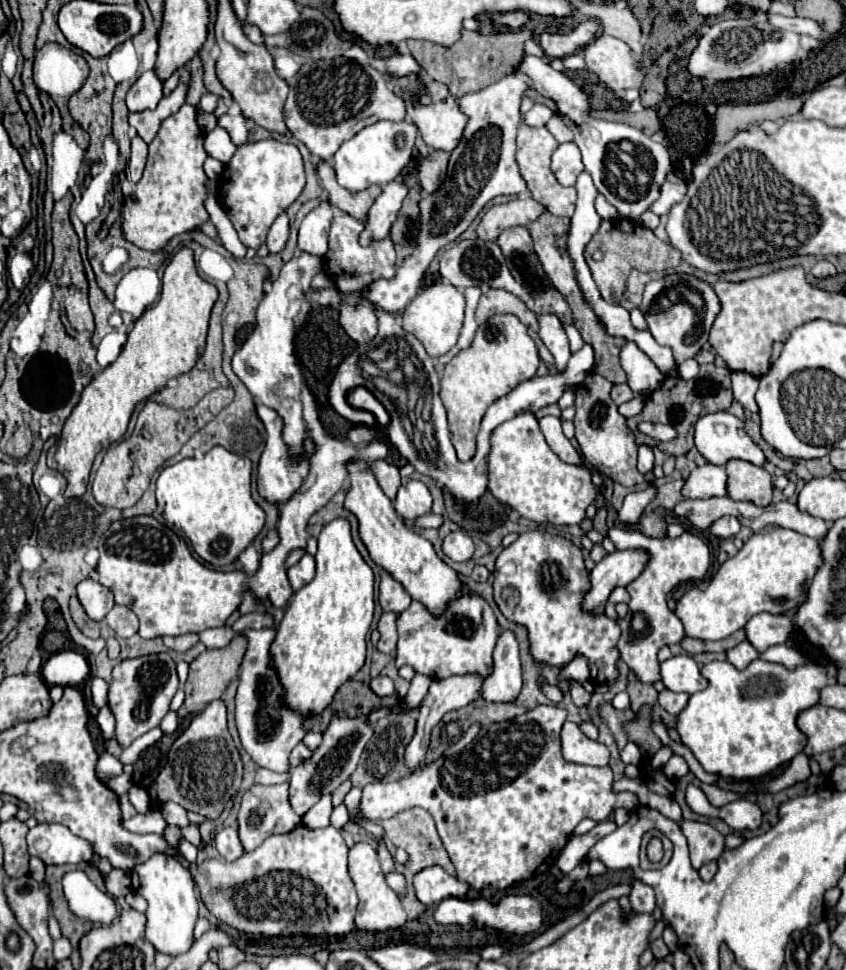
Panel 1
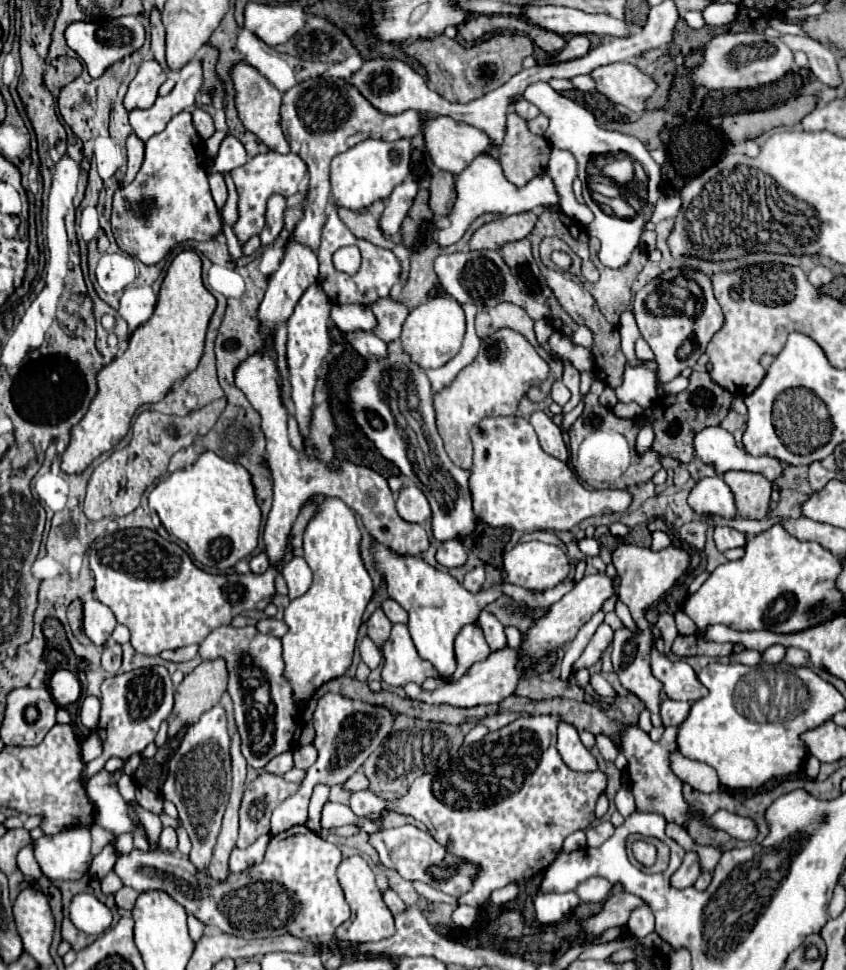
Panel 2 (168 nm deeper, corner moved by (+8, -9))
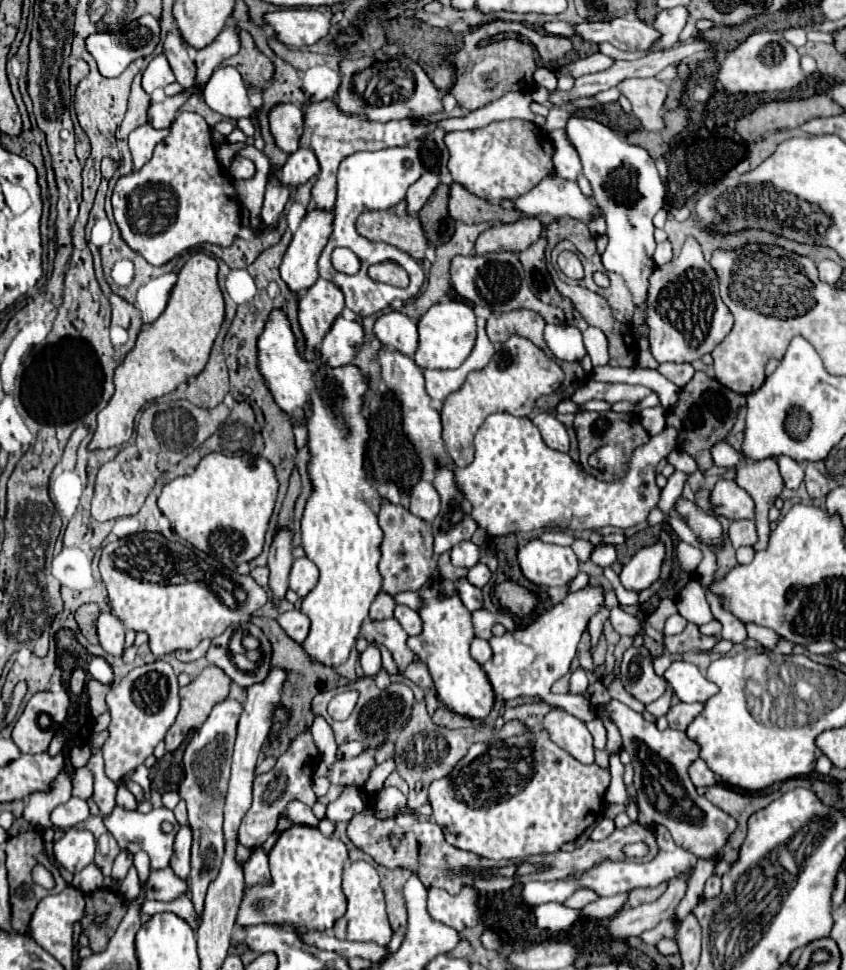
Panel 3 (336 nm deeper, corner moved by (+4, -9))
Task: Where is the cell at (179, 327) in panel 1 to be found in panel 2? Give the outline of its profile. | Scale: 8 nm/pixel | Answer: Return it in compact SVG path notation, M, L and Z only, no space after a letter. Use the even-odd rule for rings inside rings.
M180 252L162 282L158 304L146 324L134 330L126 352L116 356L98 374L98 394L86 416L72 428L70 446L62 458L62 470L68 474L82 472L102 452L112 450L128 432L134 412L148 402L160 402L176 380L196 370L202 352L208 322L216 310L216 298L202 282L202 260L196 252Z

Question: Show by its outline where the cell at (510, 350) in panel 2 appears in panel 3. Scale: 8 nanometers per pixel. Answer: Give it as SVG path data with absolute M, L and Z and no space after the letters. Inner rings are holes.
M510 336L500 350L492 356L490 364L482 370L468 374L460 390L452 392L444 400L442 408L442 440L448 448L452 462L458 468L466 468L474 460L474 434L494 412L508 412L512 416L528 416L538 396L554 392L564 380L562 368L550 360L536 344L522 336Z

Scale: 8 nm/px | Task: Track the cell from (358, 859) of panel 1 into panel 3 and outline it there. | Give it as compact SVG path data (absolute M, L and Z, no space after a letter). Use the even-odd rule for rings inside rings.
M350 862L344 868L342 874L342 890L348 898L348 940L356 940L356 942L376 942L386 946L392 938L392 926L388 922L388 914L386 914L386 902L384 902L384 892L380 888L380 878L378 872L372 864L368 862Z

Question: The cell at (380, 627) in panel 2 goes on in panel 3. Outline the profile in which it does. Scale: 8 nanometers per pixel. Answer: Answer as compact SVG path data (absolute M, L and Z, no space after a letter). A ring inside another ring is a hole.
M380 592L378 596L376 596L376 600L372 602L372 606L370 606L370 620L386 620L386 618L392 618L394 614L394 600L392 600L392 596L390 594L386 594L386 592Z

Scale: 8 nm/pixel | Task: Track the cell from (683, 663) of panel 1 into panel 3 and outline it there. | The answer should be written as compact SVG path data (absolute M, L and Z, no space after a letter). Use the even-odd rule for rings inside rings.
M684 660L672 662L670 668L664 672L664 678L682 702L706 702L718 692L718 686L708 682L698 666Z

